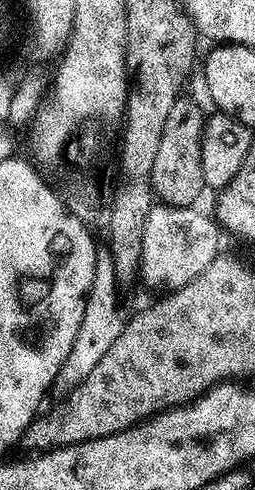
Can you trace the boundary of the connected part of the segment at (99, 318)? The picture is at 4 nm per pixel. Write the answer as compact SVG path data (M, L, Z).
M106 246L97 247L94 282L90 286L86 298L86 314L82 318L82 326L78 326L78 338L74 338L74 346L56 376L55 391L58 390L61 394L76 391L76 387L88 377L90 370L94 370L94 366L98 366L99 360L106 355L106 350L110 350L110 346L114 346L118 334L122 334L126 320L125 317L120 317L116 288L118 289L118 281L112 261L112 251Z

